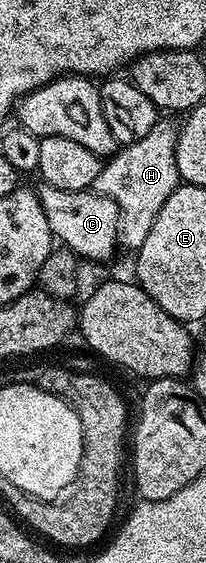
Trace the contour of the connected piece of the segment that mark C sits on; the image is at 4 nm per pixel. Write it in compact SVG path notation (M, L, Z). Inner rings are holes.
M45 184L39 186L38 194L42 211L46 211L46 223L50 223L53 238L63 248L71 249L85 262L108 261L115 255L120 240L120 208L114 199L87 189L61 191L59 187Z

